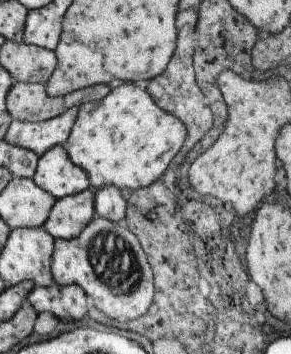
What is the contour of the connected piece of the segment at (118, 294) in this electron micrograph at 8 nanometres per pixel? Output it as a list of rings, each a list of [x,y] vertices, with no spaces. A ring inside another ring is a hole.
[[[95,215],[77,237],[54,240],[51,271],[57,285],[79,285],[90,300],[90,306],[113,319],[135,319],[150,308],[154,298],[154,275],[140,241],[128,227]]]

